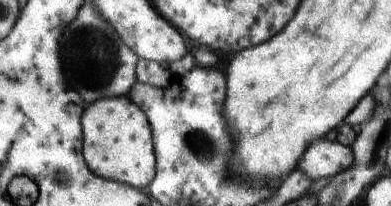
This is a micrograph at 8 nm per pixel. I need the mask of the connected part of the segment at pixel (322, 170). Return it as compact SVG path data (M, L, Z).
M314 141L306 149L302 163L298 163L298 171L304 171L312 181L316 179L332 179L340 171L346 171L354 163L354 153L350 147L342 147L334 141Z

